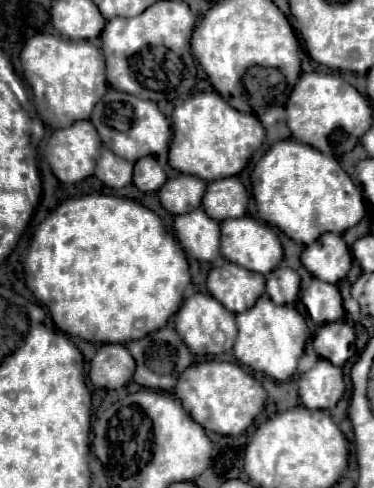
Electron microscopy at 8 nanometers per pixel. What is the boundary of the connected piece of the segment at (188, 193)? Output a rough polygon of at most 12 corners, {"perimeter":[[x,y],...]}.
{"perimeter":[[180,174],[158,190],[170,214],[200,206],[204,180]]}

